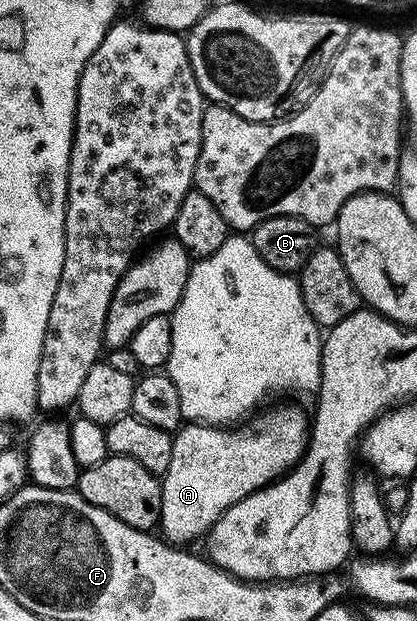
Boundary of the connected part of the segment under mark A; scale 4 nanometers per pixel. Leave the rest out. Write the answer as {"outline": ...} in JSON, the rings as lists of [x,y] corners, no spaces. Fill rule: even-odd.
{"outline":[[[275,405],[266,409],[234,427],[187,423],[174,434],[173,460],[169,463],[169,471],[161,474],[163,494],[158,528],[164,541],[176,547],[190,546],[190,541],[197,540],[199,536],[200,540],[210,533],[217,519],[221,519],[229,507],[258,489],[266,489],[272,481],[280,480],[303,460],[309,440],[308,410],[306,413],[299,405]]]}

